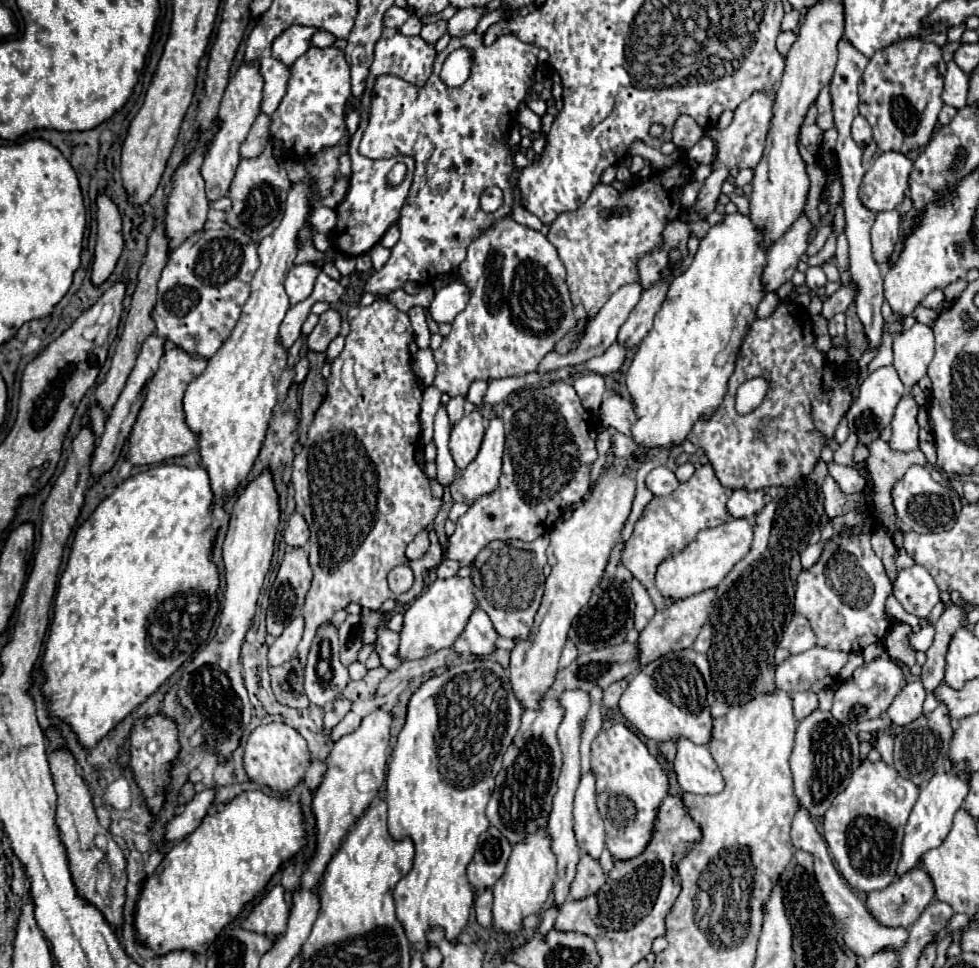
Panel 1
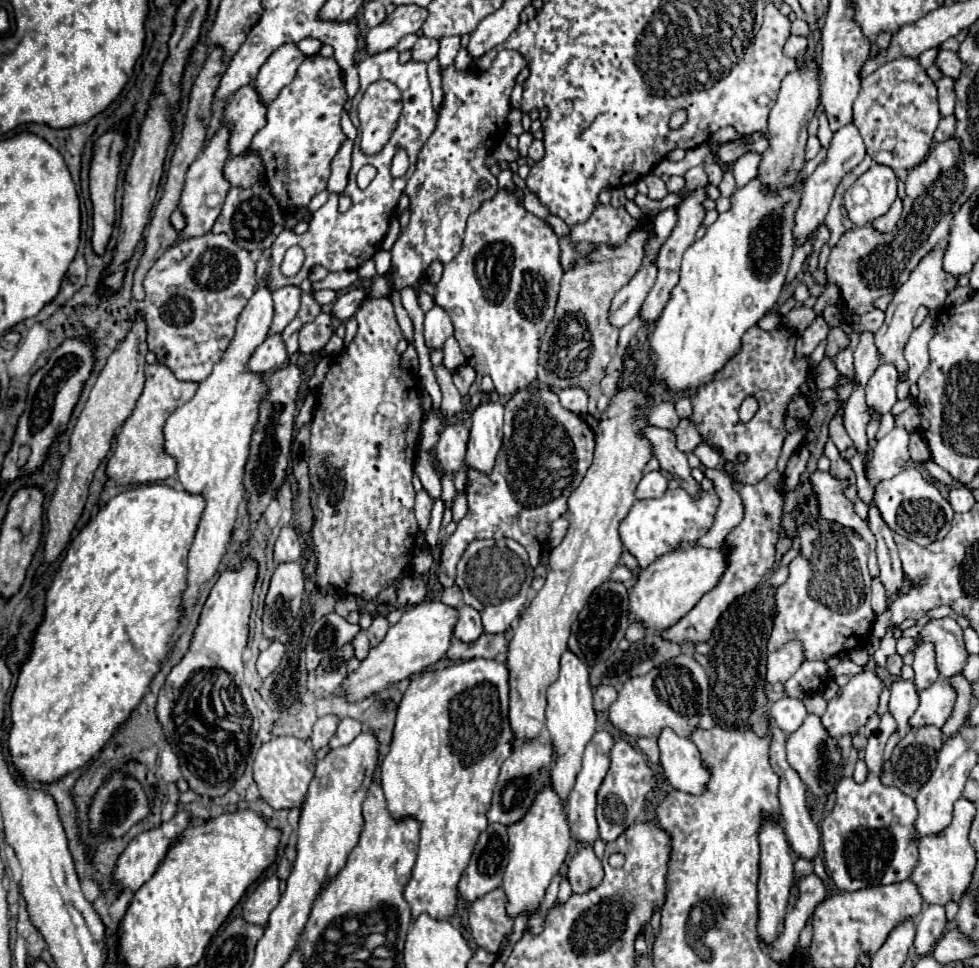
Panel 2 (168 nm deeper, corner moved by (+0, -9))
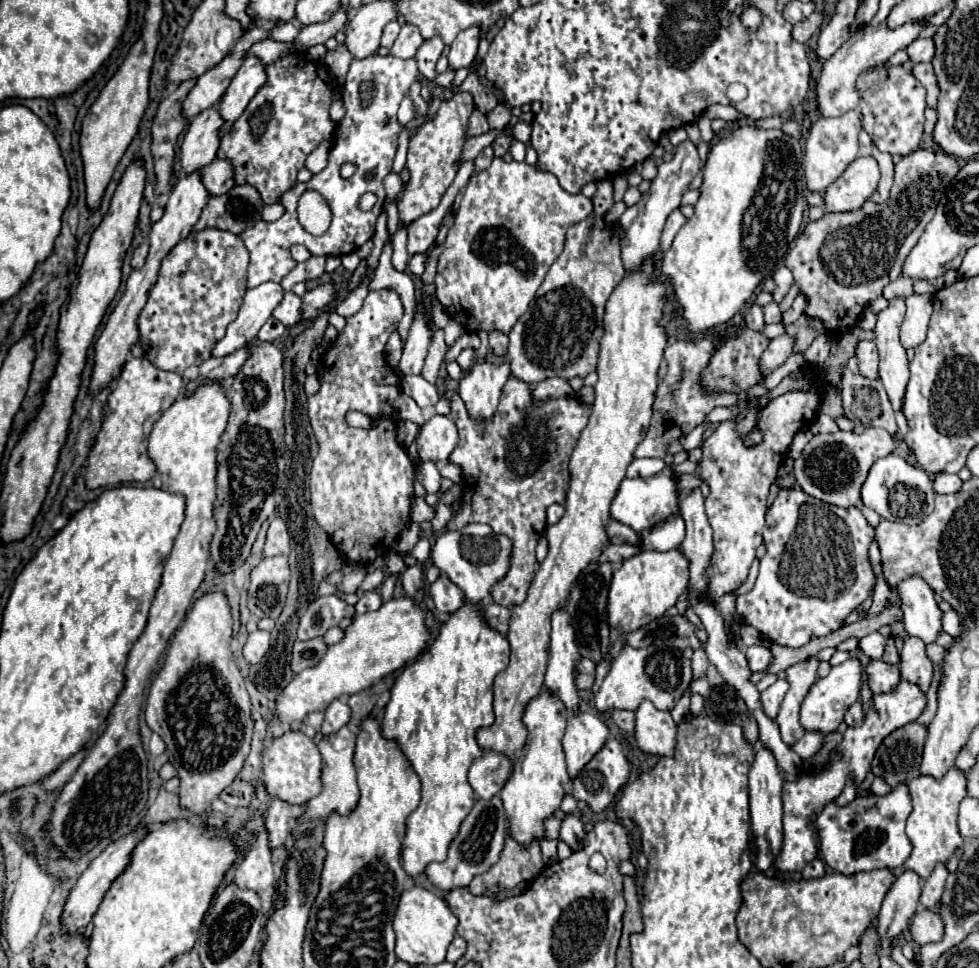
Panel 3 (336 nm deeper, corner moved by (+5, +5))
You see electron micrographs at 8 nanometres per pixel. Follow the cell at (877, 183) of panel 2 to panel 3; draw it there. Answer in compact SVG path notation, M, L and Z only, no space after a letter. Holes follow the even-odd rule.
M872 156L856 158L844 174L832 182L824 192L826 212L850 212L858 210L876 190L880 170Z

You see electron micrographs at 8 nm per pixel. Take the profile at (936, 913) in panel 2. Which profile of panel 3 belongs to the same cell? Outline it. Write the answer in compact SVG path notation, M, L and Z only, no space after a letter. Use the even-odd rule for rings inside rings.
M940 862L932 870L932 874L924 880L924 888L922 888L922 896L920 896L920 906L922 908L932 908L934 904L940 902L940 894L944 892L946 876L948 876L948 868L946 868L946 864Z

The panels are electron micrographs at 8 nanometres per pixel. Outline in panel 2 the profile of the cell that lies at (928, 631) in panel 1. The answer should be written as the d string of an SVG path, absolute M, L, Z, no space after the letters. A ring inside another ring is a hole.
M903 636L903 638L897 640L897 654L899 654L899 656L905 656L907 652L913 652L917 646L919 646L919 638Z

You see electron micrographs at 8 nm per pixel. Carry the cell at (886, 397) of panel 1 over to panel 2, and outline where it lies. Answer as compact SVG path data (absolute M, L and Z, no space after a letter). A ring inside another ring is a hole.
M883 364L881 368L877 368L867 388L869 408L881 416L885 412L891 412L893 404L897 402L897 382L899 382L899 372L893 364Z

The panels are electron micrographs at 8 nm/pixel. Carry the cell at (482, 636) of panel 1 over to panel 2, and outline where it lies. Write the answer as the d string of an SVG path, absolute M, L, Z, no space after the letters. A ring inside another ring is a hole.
M463 606L463 608L459 608L459 612L461 612L461 616L459 616L459 622L455 628L455 636L465 644L479 640L479 636L485 632L479 612L471 606Z

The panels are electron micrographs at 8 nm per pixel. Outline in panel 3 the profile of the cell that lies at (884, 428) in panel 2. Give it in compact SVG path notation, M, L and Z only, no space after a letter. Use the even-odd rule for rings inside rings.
M912 294L906 298L906 314L900 326L900 342L904 348L916 348L926 338L928 320L932 314L932 296Z

